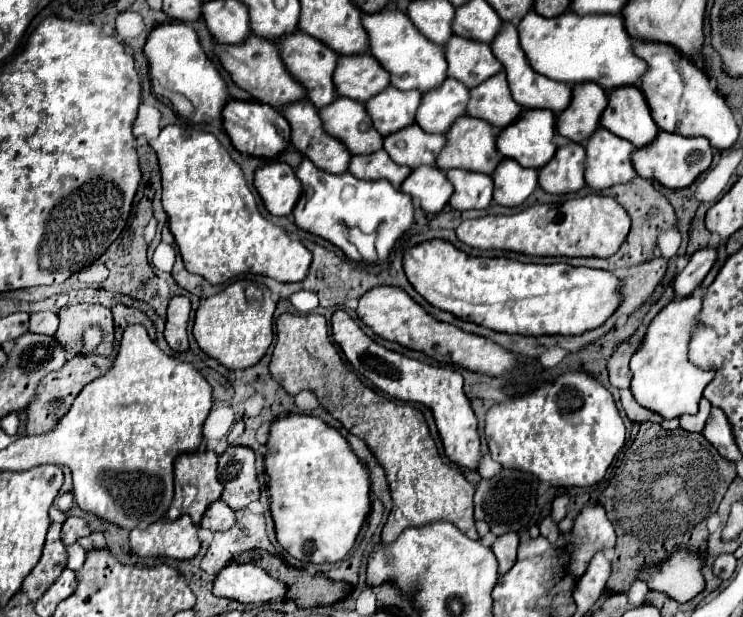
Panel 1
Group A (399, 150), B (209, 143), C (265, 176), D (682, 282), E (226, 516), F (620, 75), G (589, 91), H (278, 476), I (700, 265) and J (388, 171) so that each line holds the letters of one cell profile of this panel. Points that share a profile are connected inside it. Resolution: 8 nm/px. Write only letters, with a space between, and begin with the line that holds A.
A
B
C
D I
E
F
G
H
J

